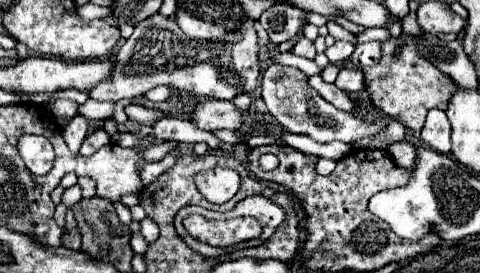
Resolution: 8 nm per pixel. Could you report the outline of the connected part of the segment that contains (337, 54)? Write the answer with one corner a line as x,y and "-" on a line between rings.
335,42
331,48
325,50
325,54
327,54
329,62
335,64
335,62
343,62
345,58
349,58
353,54
353,50
355,50
355,46
351,42

